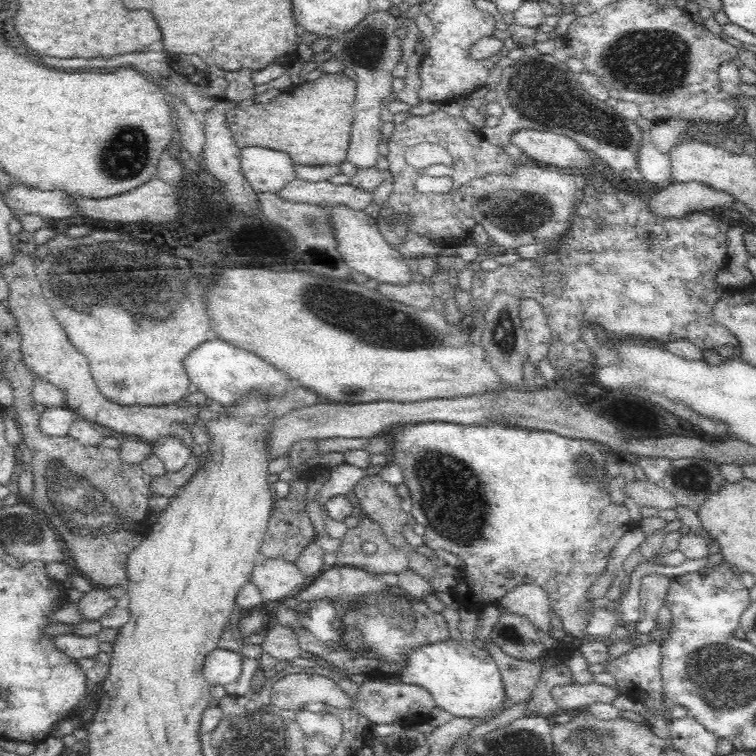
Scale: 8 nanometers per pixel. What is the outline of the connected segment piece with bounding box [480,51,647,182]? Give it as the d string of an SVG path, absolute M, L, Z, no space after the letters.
M538 52L535 57L526 56L516 60L514 64L503 68L502 81L494 89L497 93L497 102L502 106L503 114L499 117L498 126L484 126L481 130L483 139L494 147L502 149L510 143L511 135L519 129L542 130L572 138L586 151L590 151L597 160L602 160L614 172L622 174L628 180L643 179L643 174L638 167L638 156L644 137L647 136L638 126L637 122L616 113L616 108L608 106L604 101L587 94L580 85L579 73L570 71L564 61L554 57L554 54Z

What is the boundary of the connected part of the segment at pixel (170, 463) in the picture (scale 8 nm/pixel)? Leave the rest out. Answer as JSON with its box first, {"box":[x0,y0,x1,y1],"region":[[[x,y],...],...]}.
{"box":[153,436,195,472],"region":[[[162,436],[153,445],[153,453],[165,464],[167,472],[182,470],[195,453],[192,447],[186,446],[179,436]]]}

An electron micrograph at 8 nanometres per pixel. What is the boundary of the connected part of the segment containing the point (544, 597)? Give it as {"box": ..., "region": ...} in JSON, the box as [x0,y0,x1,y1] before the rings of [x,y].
{"box":[498,583,551,632],"region":[[[523,583],[510,590],[498,601],[498,609],[527,617],[534,627],[544,632],[551,630],[550,595],[534,583]]]}

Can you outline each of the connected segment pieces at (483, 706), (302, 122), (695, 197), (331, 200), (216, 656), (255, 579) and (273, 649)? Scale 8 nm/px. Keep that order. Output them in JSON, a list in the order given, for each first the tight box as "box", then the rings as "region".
[{"box":[397,636,505,719],"region":[[[449,636],[443,642],[404,650],[397,680],[424,687],[433,697],[436,707],[454,717],[486,719],[498,713],[499,707],[505,702],[504,685],[496,661],[484,648],[476,648],[462,636],[457,640]]]},{"box":[226,72,356,166],"region":[[[343,72],[322,73],[318,80],[280,90],[269,102],[228,110],[226,123],[241,150],[260,146],[287,153],[295,165],[334,166],[347,160],[355,93],[356,82]]]},{"box":[648,182,735,220],"region":[[[670,182],[662,186],[657,194],[648,198],[649,209],[658,217],[679,220],[686,213],[708,209],[730,209],[735,196],[716,190],[703,182]]]},{"box":[277,178,373,211],"region":[[[296,178],[288,182],[277,194],[290,202],[308,204],[345,204],[354,210],[363,211],[373,201],[373,190],[358,188],[352,183],[334,184],[329,180],[310,182]]]},{"box":[203,647,242,687],"region":[[[217,647],[203,661],[203,675],[211,686],[225,687],[236,682],[242,668],[242,656],[239,653]]]},{"box":[249,558,305,602],"region":[[[276,558],[256,563],[249,581],[256,586],[263,602],[280,601],[302,590],[305,574],[294,563]]]},{"box":[261,624,303,661],"region":[[[280,624],[270,630],[264,630],[264,644],[261,645],[264,653],[274,656],[278,661],[290,661],[298,658],[303,651],[295,632]]]}]

